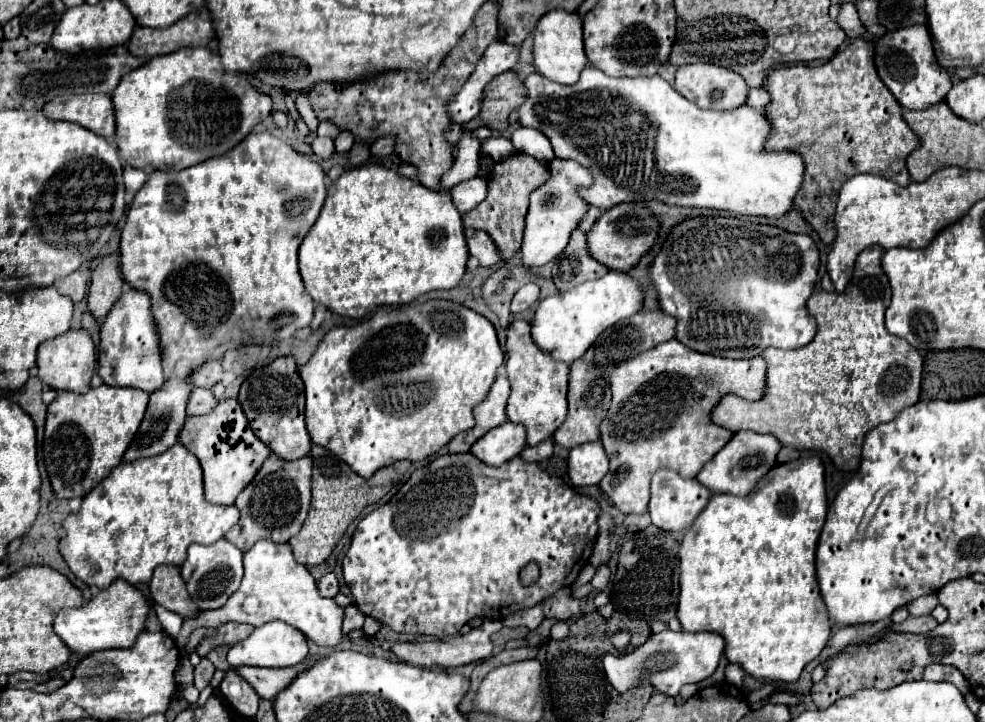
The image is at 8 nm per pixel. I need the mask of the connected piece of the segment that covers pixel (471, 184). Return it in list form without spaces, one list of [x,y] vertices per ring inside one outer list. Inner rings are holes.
[[[472,178],[468,182],[460,182],[450,190],[452,198],[456,200],[456,206],[460,214],[472,210],[486,198],[486,180],[484,178]]]

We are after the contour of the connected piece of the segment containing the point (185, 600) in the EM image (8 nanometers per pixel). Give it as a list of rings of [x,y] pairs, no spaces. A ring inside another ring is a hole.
[[[158,566],[150,580],[150,594],[158,606],[180,614],[182,618],[192,616],[198,608],[186,592],[186,584],[176,566]]]

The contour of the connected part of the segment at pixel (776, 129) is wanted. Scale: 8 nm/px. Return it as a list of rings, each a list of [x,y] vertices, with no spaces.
[[[858,38],[844,50],[836,52],[834,58],[822,66],[788,66],[774,68],[766,78],[766,90],[770,94],[770,104],[764,108],[766,120],[770,122],[770,134],[764,148],[772,152],[796,152],[802,156],[806,172],[804,182],[794,198],[794,208],[798,208],[804,220],[818,232],[824,244],[834,240],[834,210],[840,186],[856,174],[876,174],[888,178],[900,186],[910,184],[910,174],[906,170],[906,156],[918,146],[916,134],[908,128],[902,118],[902,106],[896,102],[892,92],[878,78],[872,62],[872,44]]]

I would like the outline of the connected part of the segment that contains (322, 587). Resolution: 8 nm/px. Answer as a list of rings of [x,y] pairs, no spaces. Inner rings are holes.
[[[330,572],[330,574],[324,574],[320,580],[318,580],[318,590],[324,598],[334,598],[338,594],[338,580],[336,576]]]

